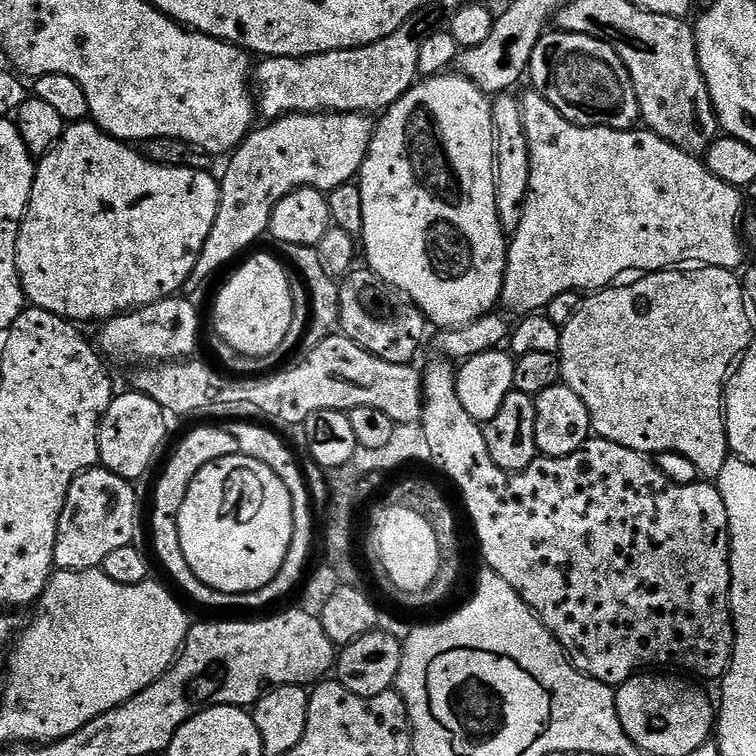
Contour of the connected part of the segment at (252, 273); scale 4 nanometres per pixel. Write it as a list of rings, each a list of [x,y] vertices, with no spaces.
[[[249,255],[249,260],[221,286],[220,293],[216,296],[216,305],[212,308],[212,320],[216,323],[214,332],[244,356],[270,356],[283,349],[284,339],[292,325],[294,287],[292,288],[287,274],[284,273],[283,263],[280,265],[272,256],[251,256]]]

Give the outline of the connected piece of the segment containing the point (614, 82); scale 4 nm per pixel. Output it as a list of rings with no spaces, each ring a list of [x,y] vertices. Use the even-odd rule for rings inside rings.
[[[549,31],[540,37],[538,46],[534,46],[527,75],[530,80],[532,76],[531,87],[572,124],[581,124],[584,128],[613,128],[623,132],[637,127],[640,107],[632,79],[622,58],[618,58],[605,40],[590,38],[586,34]]]

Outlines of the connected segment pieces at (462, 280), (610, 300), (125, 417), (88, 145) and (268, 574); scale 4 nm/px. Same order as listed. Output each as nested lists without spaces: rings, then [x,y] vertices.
[[[441,74],[438,76],[429,76],[421,79],[419,82],[412,85],[412,89],[398,98],[398,102],[394,102],[389,106],[388,109],[379,117],[378,123],[375,125],[372,133],[372,141],[368,147],[368,153],[364,159],[364,165],[360,167],[358,173],[358,185],[360,187],[361,198],[362,198],[362,256],[368,259],[367,267],[370,269],[376,277],[385,284],[388,284],[392,288],[395,288],[397,292],[403,294],[407,299],[411,300],[413,304],[419,308],[423,314],[425,321],[429,325],[437,324],[437,329],[447,330],[449,328],[461,328],[466,326],[470,322],[474,322],[478,318],[489,315],[493,311],[492,308],[495,304],[501,303],[500,295],[504,289],[504,271],[508,265],[508,245],[510,243],[509,237],[502,230],[500,225],[500,219],[498,218],[498,206],[496,205],[496,133],[492,131],[492,104],[490,103],[489,97],[479,88],[474,86],[474,82],[470,82],[465,76],[459,74]]]
[[[692,266],[687,270],[649,272],[636,278],[640,280],[634,281],[633,284],[621,283],[619,286],[609,286],[581,299],[580,309],[576,311],[574,318],[570,318],[570,322],[566,322],[560,328],[558,353],[560,378],[567,388],[574,390],[574,394],[582,398],[592,419],[592,431],[599,439],[609,440],[618,446],[626,446],[641,454],[673,452],[674,455],[681,456],[686,463],[693,464],[704,478],[715,478],[722,474],[722,466],[726,466],[726,462],[730,459],[724,421],[724,385],[730,375],[730,369],[754,342],[752,320],[748,317],[750,309],[744,299],[744,286],[741,277],[736,275],[735,271],[727,268],[707,266]]]
[[[129,390],[113,395],[100,423],[98,450],[100,464],[129,482],[137,482],[152,468],[160,447],[168,440],[168,420],[164,408],[146,394]]]
[[[95,122],[68,124],[60,135],[58,143],[43,156],[36,165],[36,177],[32,183],[32,193],[28,199],[28,208],[24,211],[24,221],[20,224],[20,233],[16,239],[16,269],[20,275],[20,284],[24,288],[27,303],[34,308],[41,308],[50,314],[60,316],[69,322],[80,320],[96,320],[103,322],[113,316],[131,312],[137,308],[145,308],[159,300],[166,300],[177,295],[176,292],[184,283],[192,280],[192,271],[204,249],[206,238],[210,238],[210,230],[214,226],[214,218],[218,218],[220,205],[220,185],[211,171],[200,171],[190,168],[171,168],[158,165],[139,151],[136,152],[131,143],[116,140],[103,132]]]
[[[235,455],[206,465],[190,482],[176,519],[188,568],[208,588],[243,596],[266,586],[282,570],[294,534],[290,490],[262,462]]]

